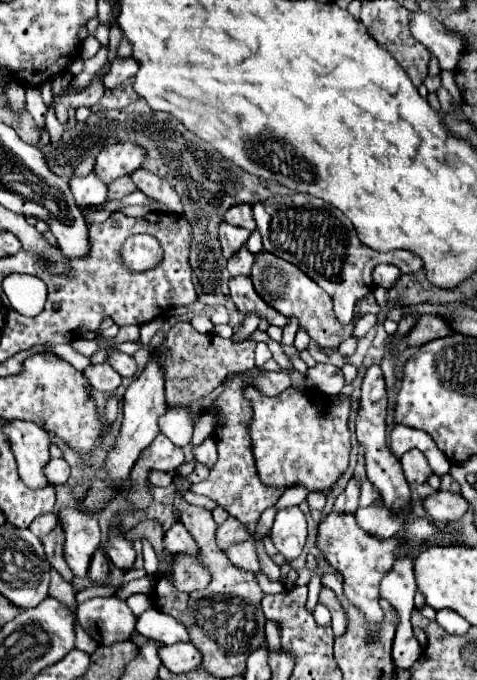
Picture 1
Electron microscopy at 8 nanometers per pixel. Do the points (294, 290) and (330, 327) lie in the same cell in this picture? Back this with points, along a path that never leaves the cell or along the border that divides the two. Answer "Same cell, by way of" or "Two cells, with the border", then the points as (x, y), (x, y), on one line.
Same cell, by way of (299, 284)

